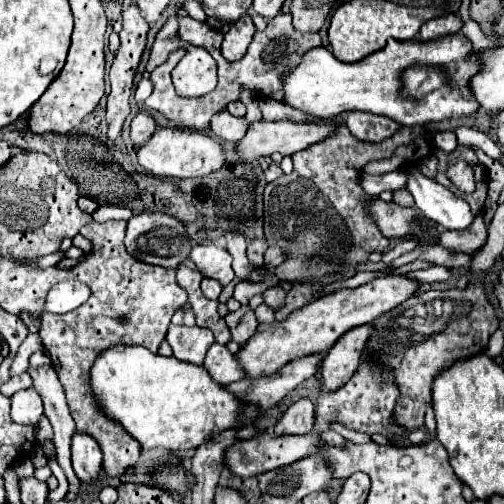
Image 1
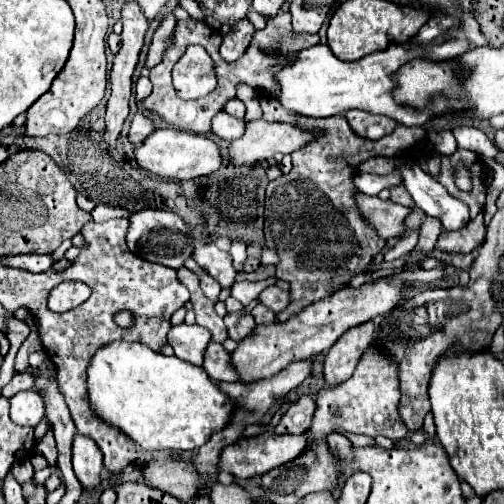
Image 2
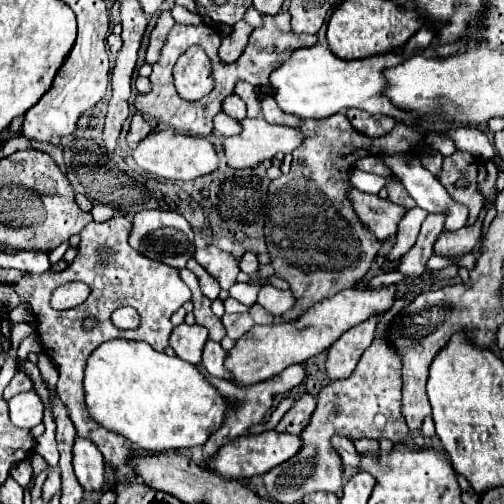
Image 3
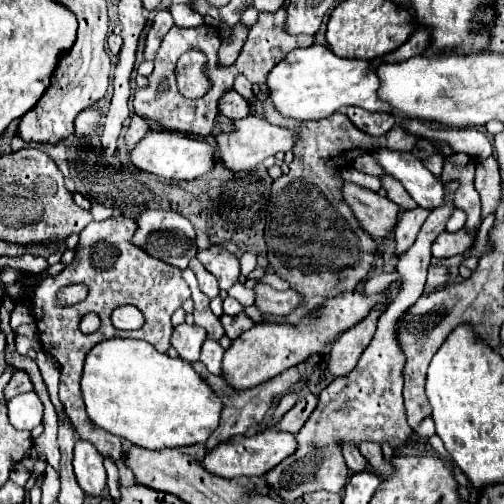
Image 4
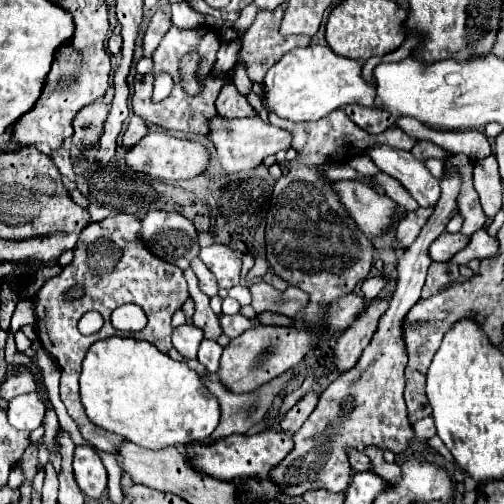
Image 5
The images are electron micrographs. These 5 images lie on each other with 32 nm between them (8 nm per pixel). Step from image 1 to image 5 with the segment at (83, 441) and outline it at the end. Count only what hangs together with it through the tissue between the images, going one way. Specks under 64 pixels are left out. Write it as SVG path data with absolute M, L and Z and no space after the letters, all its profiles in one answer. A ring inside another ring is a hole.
M90 444L76 446L74 474L80 490L90 498L102 498L106 492L106 468Z

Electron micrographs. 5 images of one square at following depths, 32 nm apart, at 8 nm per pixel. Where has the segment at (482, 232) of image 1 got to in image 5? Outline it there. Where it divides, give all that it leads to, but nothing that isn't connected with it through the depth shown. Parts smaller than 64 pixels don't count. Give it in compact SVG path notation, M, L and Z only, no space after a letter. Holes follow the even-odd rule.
M444 232L444 234L440 234L440 238L436 242L432 242L432 246L430 246L430 258L434 262L446 262L456 252L464 250L464 246L468 246L468 242L470 242L470 238L466 238L462 232L458 232L458 234Z

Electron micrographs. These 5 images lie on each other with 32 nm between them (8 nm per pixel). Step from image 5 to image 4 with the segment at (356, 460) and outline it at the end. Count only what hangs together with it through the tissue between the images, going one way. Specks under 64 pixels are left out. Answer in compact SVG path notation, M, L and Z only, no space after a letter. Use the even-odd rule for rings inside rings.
M342 442L342 456L344 456L346 466L348 466L350 470L360 472L360 470L366 468L366 464L364 464L364 456L358 452L358 448L356 448L354 444L344 444L344 442Z

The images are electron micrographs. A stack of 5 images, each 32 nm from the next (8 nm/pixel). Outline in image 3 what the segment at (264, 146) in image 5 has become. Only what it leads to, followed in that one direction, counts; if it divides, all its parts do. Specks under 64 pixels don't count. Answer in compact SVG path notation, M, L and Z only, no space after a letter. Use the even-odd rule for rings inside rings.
M244 118L240 124L242 124L242 134L224 138L226 160L228 160L228 166L232 166L232 168L254 168L254 166L262 164L264 160L272 160L278 152L282 152L282 154L292 152L294 148L298 148L304 142L304 134L298 128L270 124L264 118Z

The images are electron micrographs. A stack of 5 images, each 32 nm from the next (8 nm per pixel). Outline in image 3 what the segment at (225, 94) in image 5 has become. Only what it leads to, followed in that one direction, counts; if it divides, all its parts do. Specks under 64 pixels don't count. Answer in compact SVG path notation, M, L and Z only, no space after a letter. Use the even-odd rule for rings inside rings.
M232 94L230 98L224 100L222 112L226 112L228 116L232 116L232 118L236 118L236 120L244 120L244 118L246 118L246 104L244 104L236 94Z

